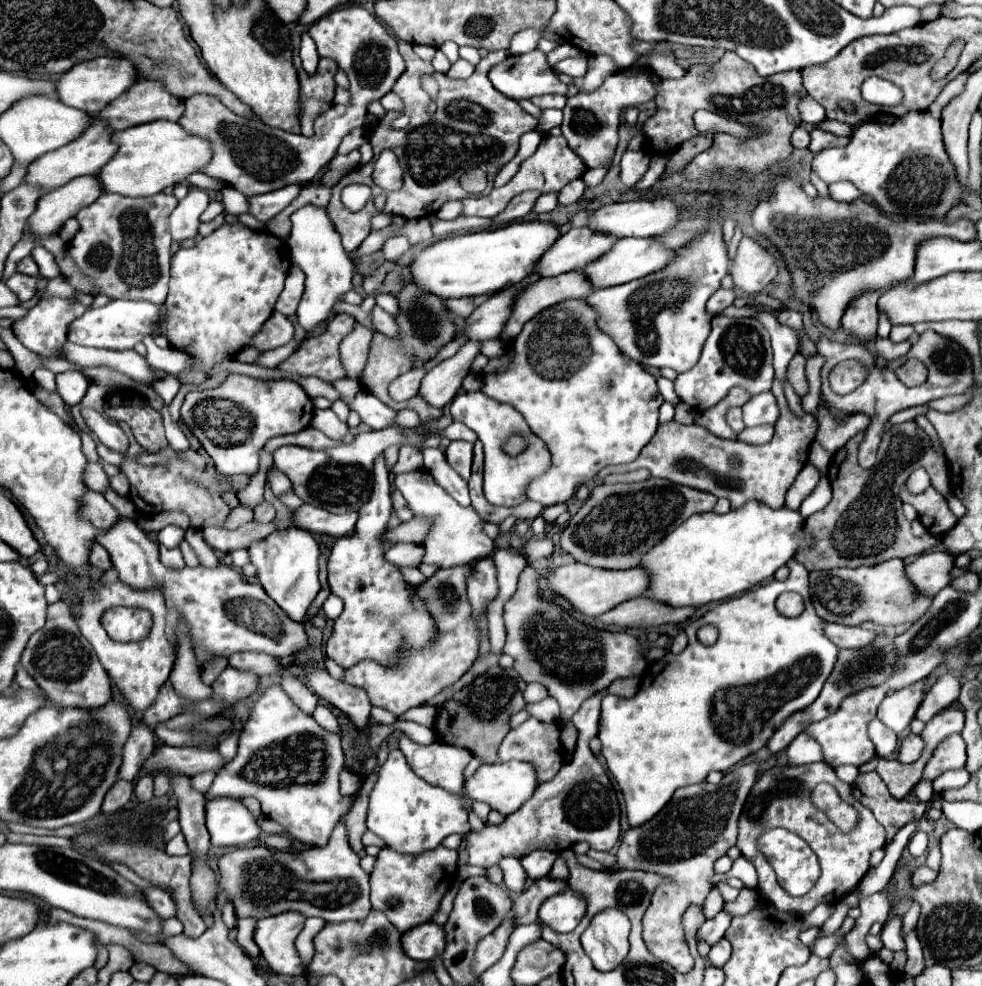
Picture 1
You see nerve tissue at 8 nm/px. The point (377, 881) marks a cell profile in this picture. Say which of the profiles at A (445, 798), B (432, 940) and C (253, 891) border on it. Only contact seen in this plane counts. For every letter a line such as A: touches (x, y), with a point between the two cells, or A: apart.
A: touches (412, 854)
B: touches (415, 926)
C: touches (369, 891)

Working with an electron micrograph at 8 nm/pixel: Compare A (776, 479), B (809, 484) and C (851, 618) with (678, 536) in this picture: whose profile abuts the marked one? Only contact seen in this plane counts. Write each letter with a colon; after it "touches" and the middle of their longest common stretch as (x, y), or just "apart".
A: touches (759, 502)
B: touches (790, 508)
C: apart

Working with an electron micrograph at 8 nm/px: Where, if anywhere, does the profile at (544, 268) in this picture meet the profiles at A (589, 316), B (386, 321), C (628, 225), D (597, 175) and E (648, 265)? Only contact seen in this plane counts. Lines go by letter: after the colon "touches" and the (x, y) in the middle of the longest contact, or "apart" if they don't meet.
A: apart
B: apart
C: touches (600, 233)
D: apart
E: touches (597, 257)

